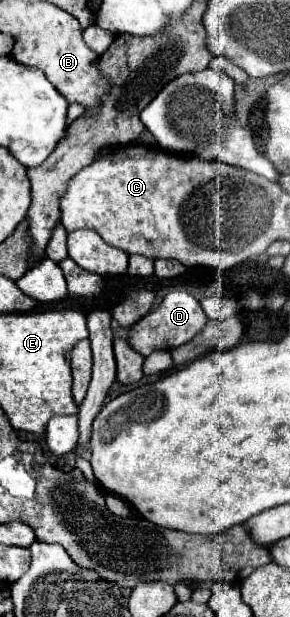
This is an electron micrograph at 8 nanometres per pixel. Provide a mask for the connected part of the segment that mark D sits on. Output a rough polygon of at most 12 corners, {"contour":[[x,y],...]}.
{"contour":[[170,292],[130,328],[142,356],[192,340],[208,318],[194,296]]}

